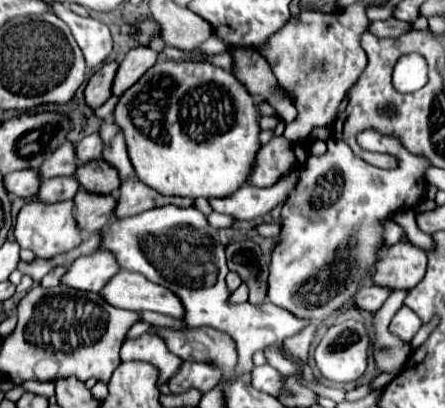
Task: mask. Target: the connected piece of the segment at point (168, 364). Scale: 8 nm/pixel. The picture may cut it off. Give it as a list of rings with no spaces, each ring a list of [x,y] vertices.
[[[142,334],[138,338],[128,338],[122,344],[120,350],[120,360],[128,362],[128,360],[142,360],[142,362],[150,362],[158,368],[160,378],[158,378],[158,386],[166,384],[174,372],[178,372],[178,366],[182,364],[182,360],[178,356],[174,356],[168,348],[166,342],[158,336],[158,334]]]

